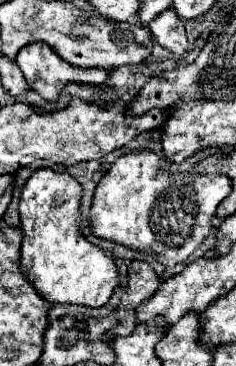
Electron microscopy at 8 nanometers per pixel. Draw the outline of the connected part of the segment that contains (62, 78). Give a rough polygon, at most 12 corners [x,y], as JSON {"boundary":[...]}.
{"boundary":[[46,42],[24,46],[16,64],[30,88],[54,102],[68,82],[104,84],[104,68],[62,62]]}

